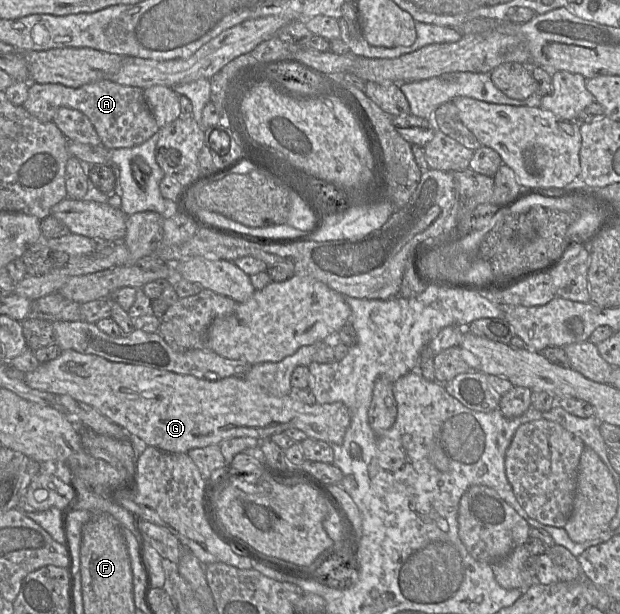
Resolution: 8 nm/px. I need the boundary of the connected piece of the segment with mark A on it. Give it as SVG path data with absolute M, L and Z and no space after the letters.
M100 80L78 88L55 83L31 83L22 107L41 122L52 121L61 107L78 110L89 118L101 144L108 149L140 145L160 129L145 101L143 89L121 85L111 80Z

